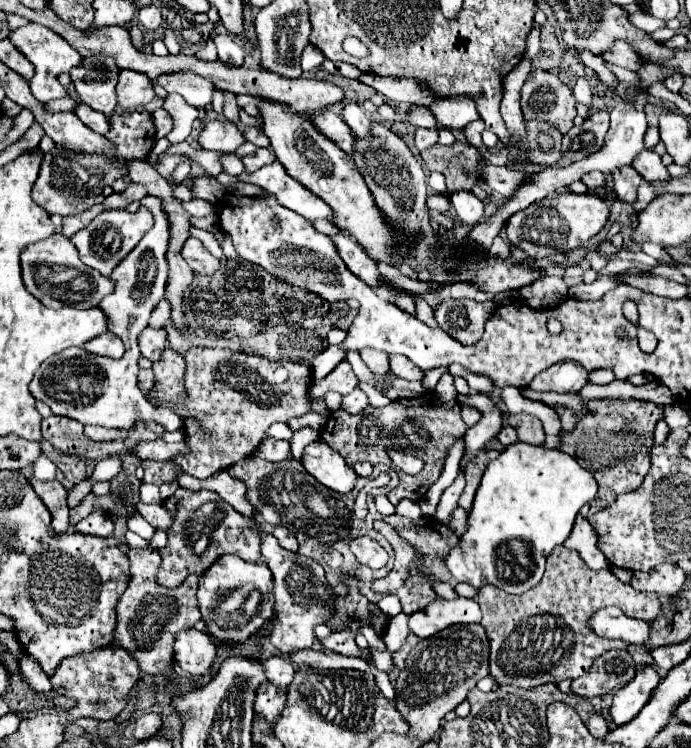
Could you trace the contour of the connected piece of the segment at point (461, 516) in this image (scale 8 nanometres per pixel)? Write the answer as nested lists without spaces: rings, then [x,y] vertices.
[[[457,508],[453,514],[451,514],[451,520],[449,520],[449,530],[453,530],[457,536],[461,536],[463,528],[465,528],[465,522],[467,522],[467,512],[463,508]]]

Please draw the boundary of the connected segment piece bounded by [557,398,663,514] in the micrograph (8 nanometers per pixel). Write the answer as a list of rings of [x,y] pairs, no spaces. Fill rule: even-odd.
[[[589,400],[587,414],[575,424],[573,432],[559,434],[561,442],[557,450],[573,456],[583,468],[587,468],[597,480],[599,492],[595,500],[587,504],[587,510],[597,512],[611,504],[615,496],[633,492],[649,470],[649,452],[653,448],[655,424],[663,418],[663,408],[645,400]],[[579,442],[579,456],[577,452]]]

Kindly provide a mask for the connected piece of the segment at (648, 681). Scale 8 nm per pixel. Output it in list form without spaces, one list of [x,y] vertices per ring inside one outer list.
[[[645,666],[645,670],[637,672],[635,678],[627,686],[617,690],[613,696],[613,706],[611,706],[613,722],[617,726],[623,726],[629,720],[633,720],[633,716],[641,712],[643,704],[649,702],[657,682],[659,682],[659,674],[651,666]]]

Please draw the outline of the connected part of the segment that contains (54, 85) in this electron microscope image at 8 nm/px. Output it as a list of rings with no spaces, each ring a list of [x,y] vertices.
[[[27,24],[23,28],[17,28],[11,32],[9,40],[35,66],[35,78],[29,84],[31,84],[31,92],[35,94],[35,98],[39,102],[68,97],[66,90],[58,83],[58,76],[61,72],[69,72],[71,68],[81,64],[81,56],[79,56],[79,52],[75,52],[75,48],[71,48],[59,34],[51,32],[49,28],[45,28],[41,24]]]

